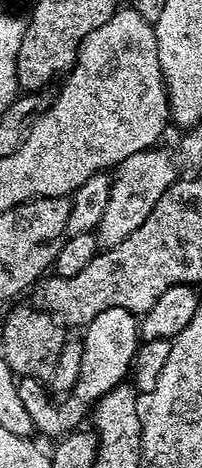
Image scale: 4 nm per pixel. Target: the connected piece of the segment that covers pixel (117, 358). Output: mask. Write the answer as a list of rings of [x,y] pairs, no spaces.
[[[123,308],[104,310],[96,314],[96,318],[92,318],[92,322],[84,330],[84,335],[86,338],[83,337],[82,340],[80,374],[70,395],[57,400],[48,394],[47,385],[43,381],[27,376],[19,379],[18,389],[22,405],[28,409],[35,429],[46,436],[61,438],[67,432],[75,431],[81,425],[78,423],[82,420],[82,412],[91,409],[108,390],[123,383],[131,375],[134,356],[138,353],[140,343],[140,320],[135,313]]]

